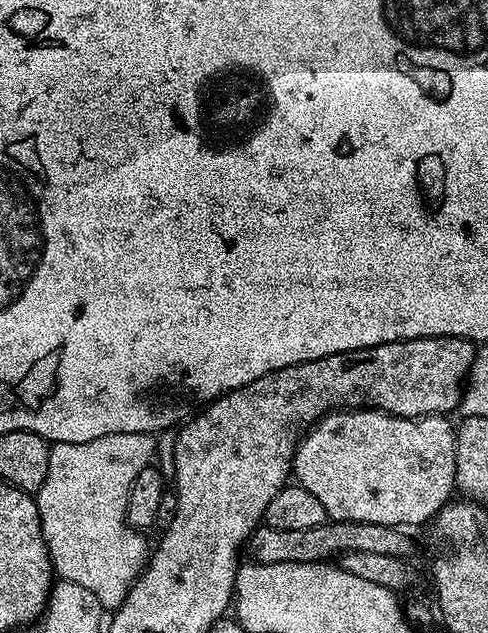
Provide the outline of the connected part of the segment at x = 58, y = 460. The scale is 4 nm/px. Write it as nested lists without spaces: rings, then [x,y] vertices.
[[[118,432],[105,438],[93,438],[93,442],[51,444],[49,474],[45,474],[45,482],[35,496],[35,505],[39,507],[39,525],[47,543],[51,567],[59,580],[85,586],[85,590],[89,590],[89,594],[93,594],[105,610],[121,606],[127,591],[135,585],[149,559],[149,544],[147,548],[143,541],[144,533],[127,523],[127,499],[130,498],[134,480],[144,467],[152,463],[156,452],[156,437],[145,432]]]

